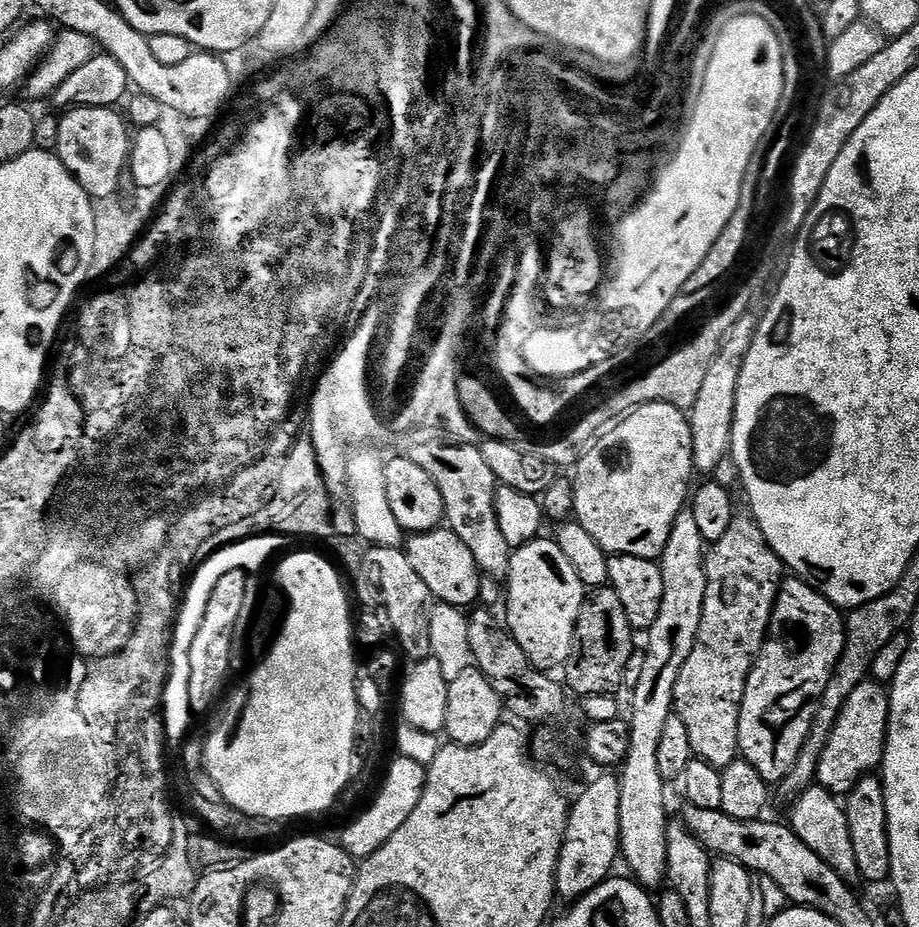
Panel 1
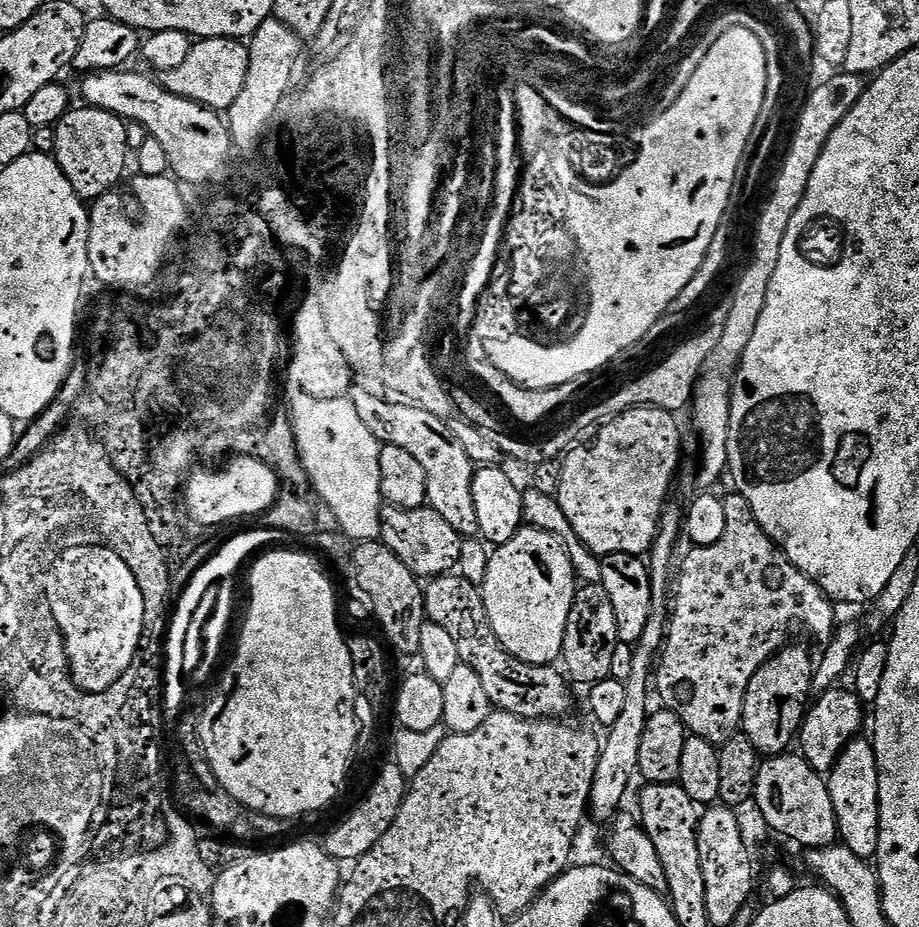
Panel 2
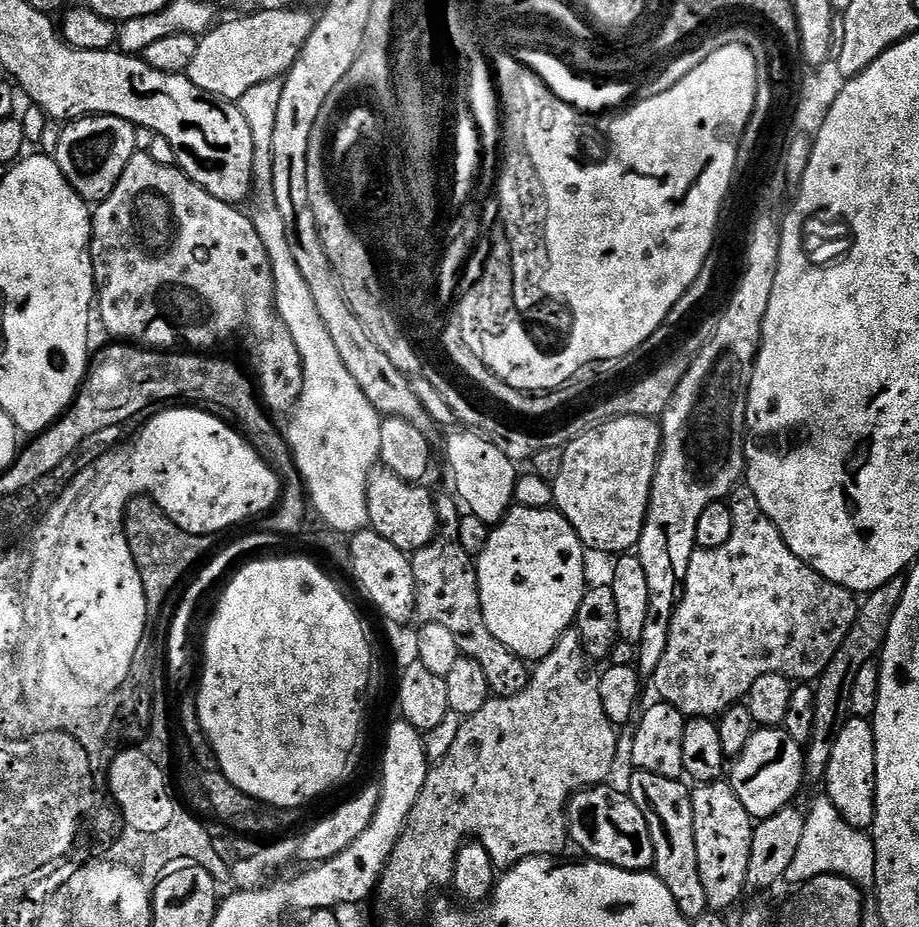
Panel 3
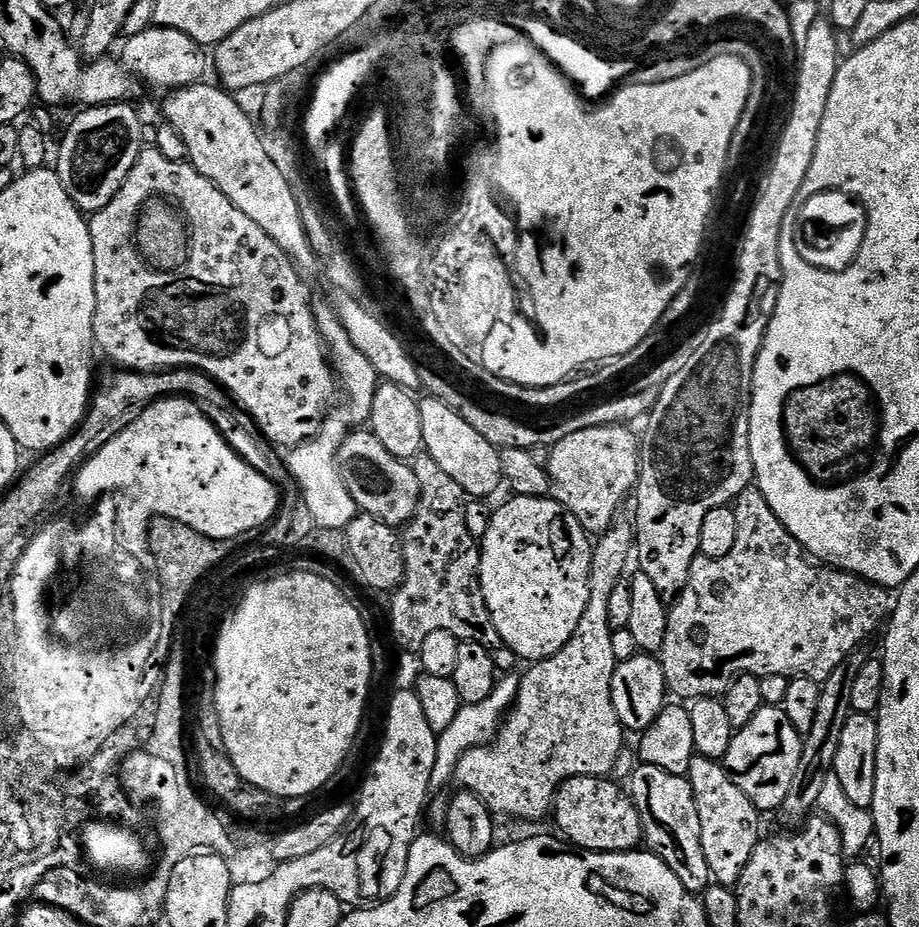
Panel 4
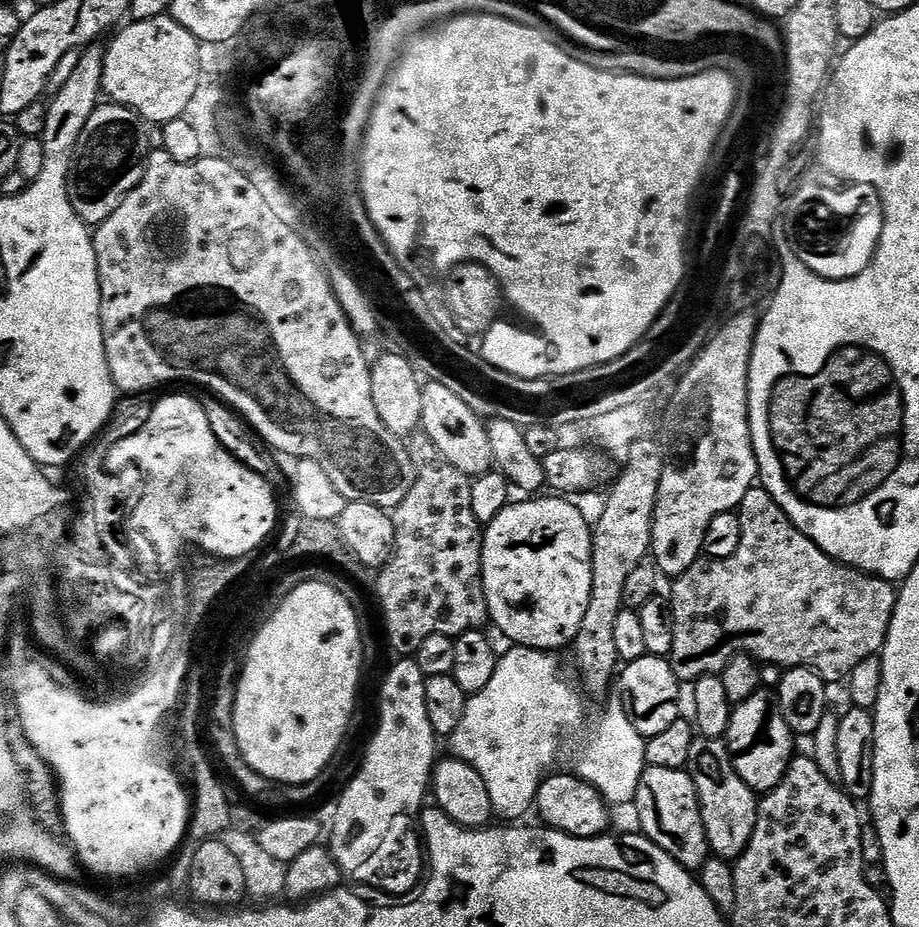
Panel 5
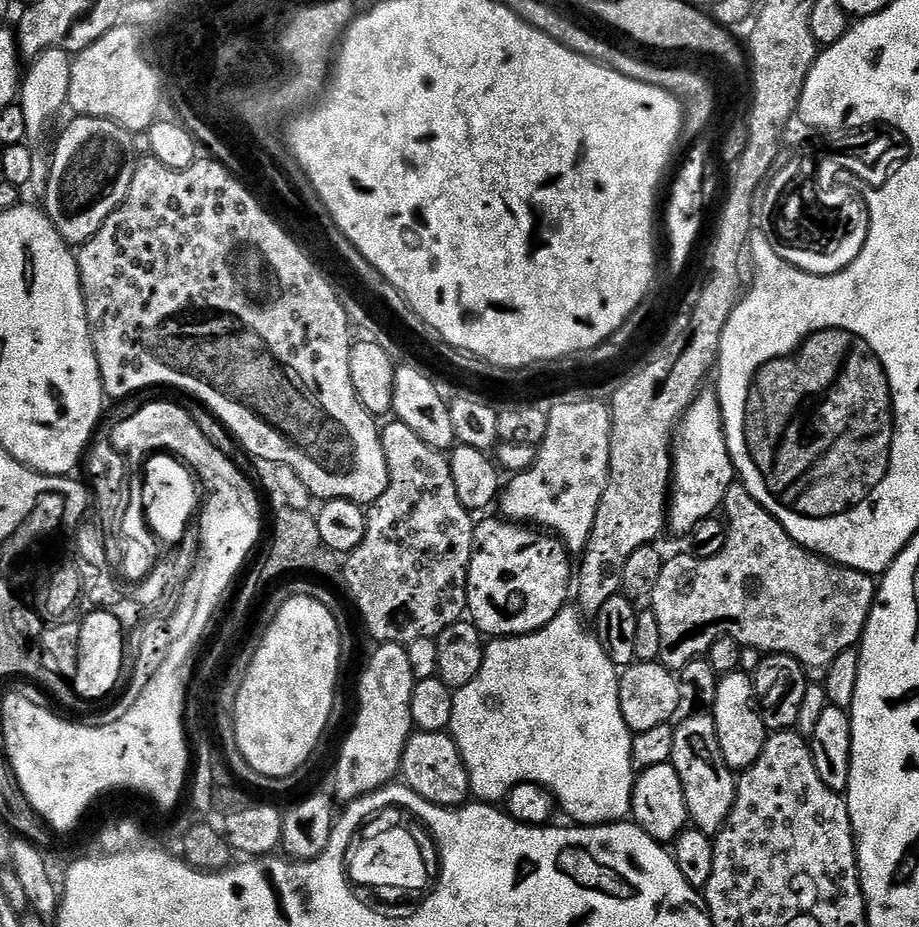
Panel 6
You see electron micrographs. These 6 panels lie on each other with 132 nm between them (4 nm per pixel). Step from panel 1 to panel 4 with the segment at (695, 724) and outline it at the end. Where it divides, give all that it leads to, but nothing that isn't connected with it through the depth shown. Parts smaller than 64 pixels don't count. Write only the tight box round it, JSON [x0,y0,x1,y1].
[658,486,886,702]

